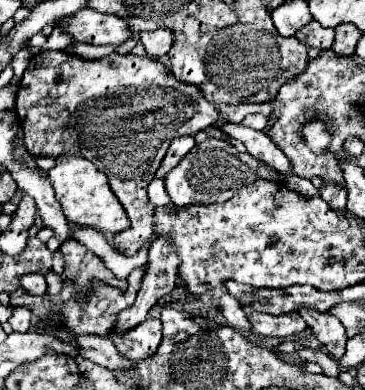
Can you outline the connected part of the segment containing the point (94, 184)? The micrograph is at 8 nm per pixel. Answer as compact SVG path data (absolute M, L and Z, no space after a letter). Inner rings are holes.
M59 156L57 166L49 170L51 184L55 186L55 196L59 204L63 206L65 218L79 226L89 226L99 232L117 234L121 230L127 230L129 218L117 200L117 196L111 192L107 184L107 176L97 170L95 164L91 164L87 158L81 156Z

